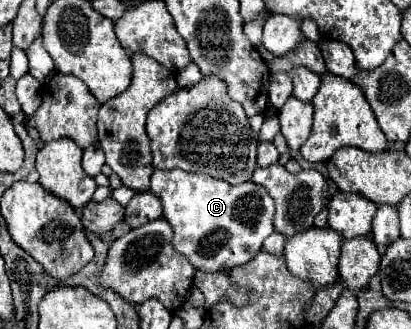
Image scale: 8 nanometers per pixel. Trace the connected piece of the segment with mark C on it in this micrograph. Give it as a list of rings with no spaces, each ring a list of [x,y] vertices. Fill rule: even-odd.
[[[153,169],[149,191],[163,201],[163,217],[173,227],[175,249],[197,269],[229,271],[249,263],[261,251],[263,241],[275,231],[273,199],[265,193],[265,187],[251,181],[229,185],[227,181],[203,173]]]

